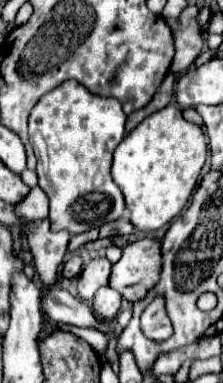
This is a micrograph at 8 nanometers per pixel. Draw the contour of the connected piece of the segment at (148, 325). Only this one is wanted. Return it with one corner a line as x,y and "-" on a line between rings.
163,298
153,300
141,314
141,330
147,338
165,340
172,335
173,326
165,312

